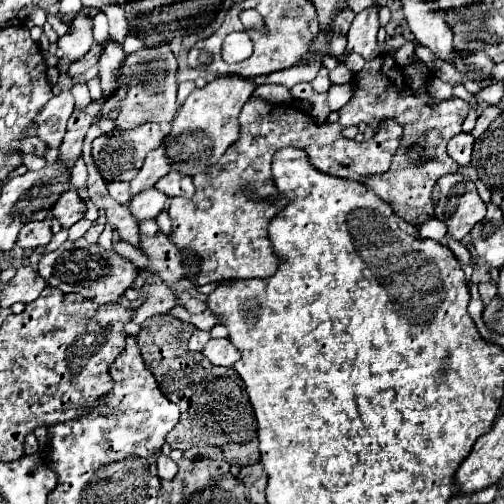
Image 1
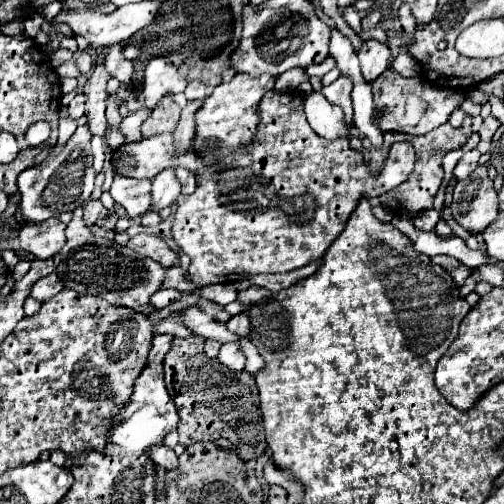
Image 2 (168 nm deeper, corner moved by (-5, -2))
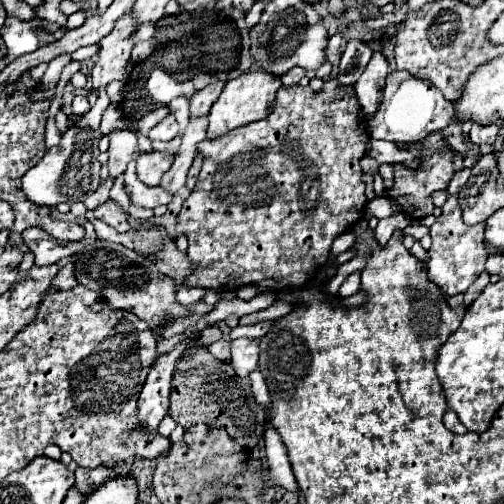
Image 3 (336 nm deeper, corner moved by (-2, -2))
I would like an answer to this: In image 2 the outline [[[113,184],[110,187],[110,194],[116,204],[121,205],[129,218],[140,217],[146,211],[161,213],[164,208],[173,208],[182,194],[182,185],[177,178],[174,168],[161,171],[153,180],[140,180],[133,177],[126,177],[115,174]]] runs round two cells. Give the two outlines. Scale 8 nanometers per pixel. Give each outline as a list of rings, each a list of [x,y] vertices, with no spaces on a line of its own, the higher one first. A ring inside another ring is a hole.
[[[174,168],[161,171],[152,180],[152,204],[150,211],[161,213],[164,208],[173,208],[182,194],[182,185]]]
[[[115,174],[110,194],[121,205],[129,218],[140,217],[150,211],[152,204],[152,180],[140,180]]]

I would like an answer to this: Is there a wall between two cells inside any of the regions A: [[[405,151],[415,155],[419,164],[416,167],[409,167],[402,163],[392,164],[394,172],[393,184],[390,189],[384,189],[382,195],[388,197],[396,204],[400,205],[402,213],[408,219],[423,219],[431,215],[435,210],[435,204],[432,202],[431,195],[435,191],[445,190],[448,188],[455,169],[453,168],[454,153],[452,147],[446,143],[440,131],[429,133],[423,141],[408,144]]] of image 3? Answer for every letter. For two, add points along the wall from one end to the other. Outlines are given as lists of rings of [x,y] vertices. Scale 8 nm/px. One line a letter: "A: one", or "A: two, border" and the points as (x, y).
A: one

